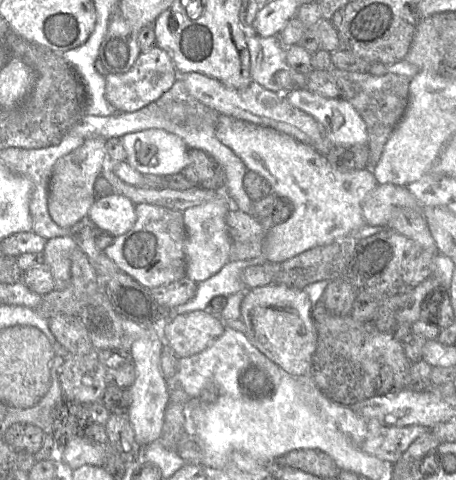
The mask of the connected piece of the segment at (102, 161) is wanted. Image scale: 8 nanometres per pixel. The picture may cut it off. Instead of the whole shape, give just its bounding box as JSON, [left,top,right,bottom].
[48,137,107,228]

